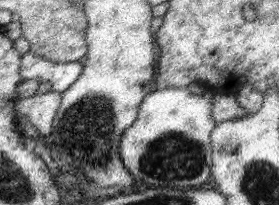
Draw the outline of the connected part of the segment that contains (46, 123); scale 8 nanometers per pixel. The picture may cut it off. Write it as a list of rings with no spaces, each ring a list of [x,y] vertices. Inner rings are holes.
[[[50,90],[28,99],[19,99],[16,113],[20,118],[30,119],[38,129],[38,135],[46,137],[53,132],[53,123],[61,101],[62,94]]]

